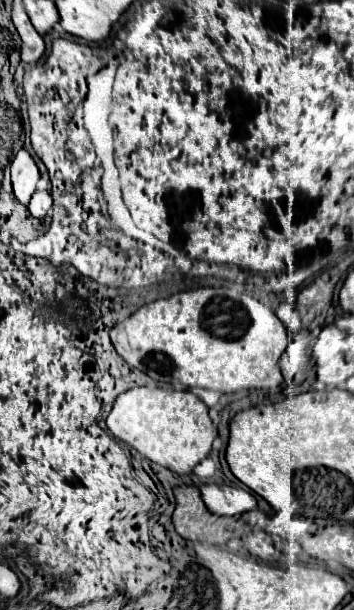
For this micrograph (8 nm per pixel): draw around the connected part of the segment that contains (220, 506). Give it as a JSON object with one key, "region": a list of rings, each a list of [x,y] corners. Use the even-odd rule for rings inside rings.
{"region":[[[204,484],[200,486],[200,492],[206,508],[216,516],[240,516],[256,508],[256,498],[242,488]]]}

